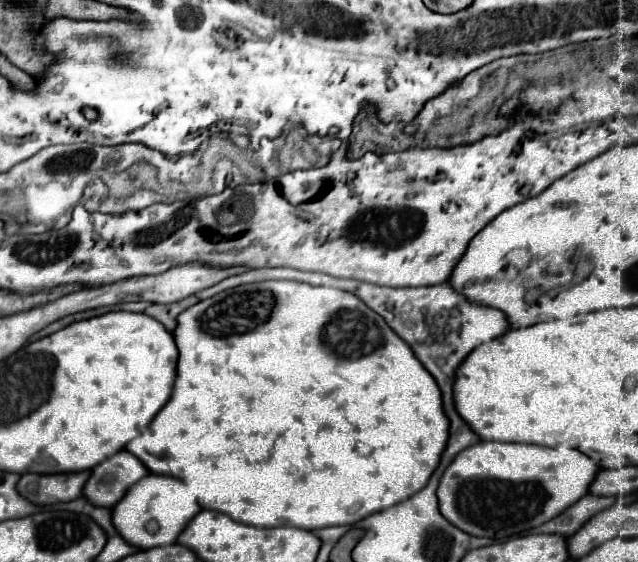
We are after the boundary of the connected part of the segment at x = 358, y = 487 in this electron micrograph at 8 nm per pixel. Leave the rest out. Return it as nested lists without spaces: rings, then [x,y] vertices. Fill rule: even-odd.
[[[265,281],[253,285],[241,285],[231,291],[219,293],[211,299],[199,301],[191,309],[183,311],[177,319],[175,343],[179,347],[177,381],[169,403],[155,415],[145,433],[127,445],[135,457],[139,457],[151,473],[163,473],[185,481],[197,495],[201,509],[213,509],[229,515],[233,521],[255,527],[301,527],[315,531],[333,525],[353,525],[373,513],[379,513],[391,505],[405,501],[419,493],[441,461],[441,453],[449,439],[449,421],[443,413],[441,393],[435,379],[419,359],[411,353],[409,345],[379,317],[373,309],[363,305],[359,297],[331,289],[311,287],[295,281]]]

